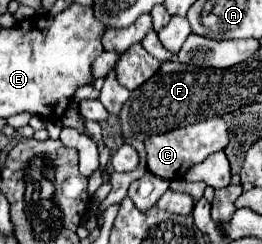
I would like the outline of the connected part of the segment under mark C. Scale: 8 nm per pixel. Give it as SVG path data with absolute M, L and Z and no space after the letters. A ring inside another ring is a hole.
M209 117L189 125L187 129L173 129L169 133L163 135L155 135L149 137L145 141L145 149L147 149L147 167L153 175L173 181L173 179L183 179L183 175L187 173L187 169L195 163L201 163L207 155L225 149L229 143L228 129L225 121L220 117Z

